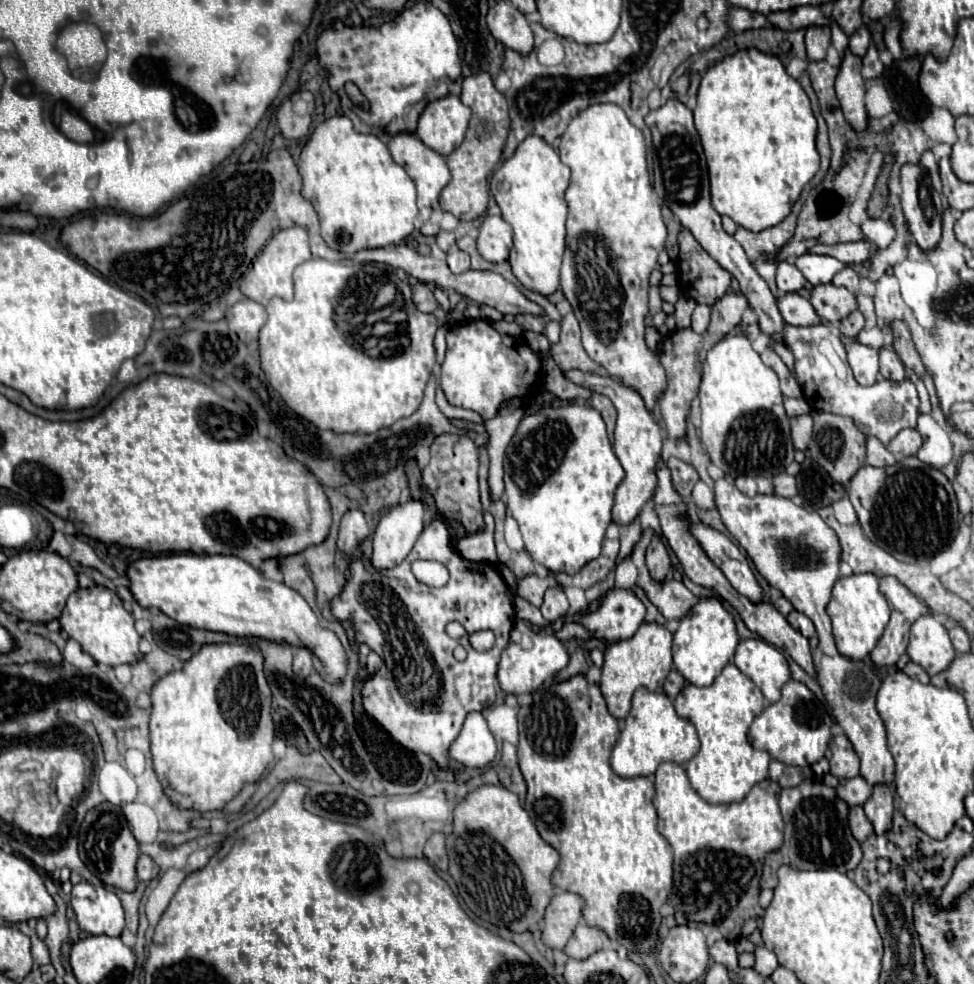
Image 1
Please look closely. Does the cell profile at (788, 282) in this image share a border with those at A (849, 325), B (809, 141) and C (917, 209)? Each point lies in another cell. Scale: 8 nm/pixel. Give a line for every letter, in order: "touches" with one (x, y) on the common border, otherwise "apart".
A: apart
B: apart
C: apart

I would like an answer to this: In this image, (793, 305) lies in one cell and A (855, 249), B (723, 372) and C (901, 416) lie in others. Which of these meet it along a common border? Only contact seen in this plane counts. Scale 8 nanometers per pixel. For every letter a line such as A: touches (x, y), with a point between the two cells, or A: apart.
A: apart
B: apart
C: touches (803, 325)

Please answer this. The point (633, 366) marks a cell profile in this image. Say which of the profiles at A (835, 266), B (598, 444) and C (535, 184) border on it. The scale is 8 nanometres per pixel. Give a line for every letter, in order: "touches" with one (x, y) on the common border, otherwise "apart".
A: apart
B: apart
C: touches (567, 213)

